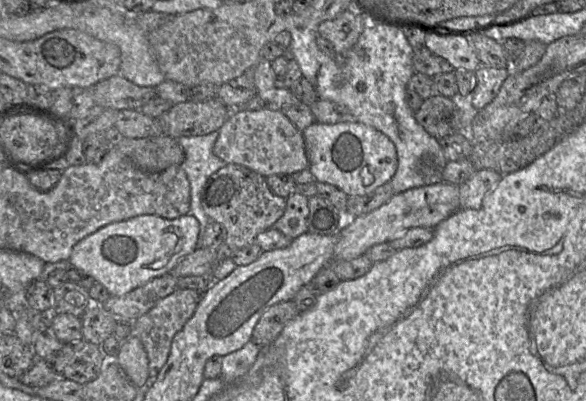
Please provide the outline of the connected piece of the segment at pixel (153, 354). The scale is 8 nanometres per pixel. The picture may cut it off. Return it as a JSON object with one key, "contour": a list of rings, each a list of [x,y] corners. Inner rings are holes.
{"contour":[[[176,289],[170,295],[159,300],[147,313],[134,320],[131,324],[131,334],[143,344],[148,356],[148,372],[150,380],[157,377],[165,365],[174,336],[193,316],[202,293],[193,289]]]}

